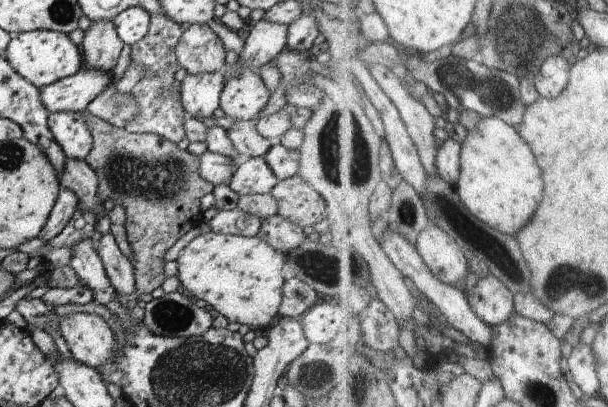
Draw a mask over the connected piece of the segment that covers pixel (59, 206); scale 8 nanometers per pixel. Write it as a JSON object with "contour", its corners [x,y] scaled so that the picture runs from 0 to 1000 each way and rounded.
{"contour":[[[102,462],[63,585],[77,597],[84,585],[95,580],[118,536],[128,499],[130,486],[118,467]]]}

